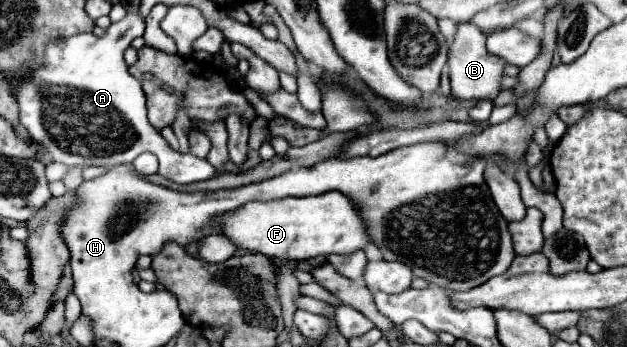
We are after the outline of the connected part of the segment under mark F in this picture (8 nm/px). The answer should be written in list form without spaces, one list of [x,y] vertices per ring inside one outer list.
[[[338,192],[272,202],[248,202],[232,212],[218,214],[214,226],[218,228],[218,234],[228,238],[238,250],[250,250],[254,254],[282,260],[306,260],[332,252],[350,254],[370,242],[356,206]]]

